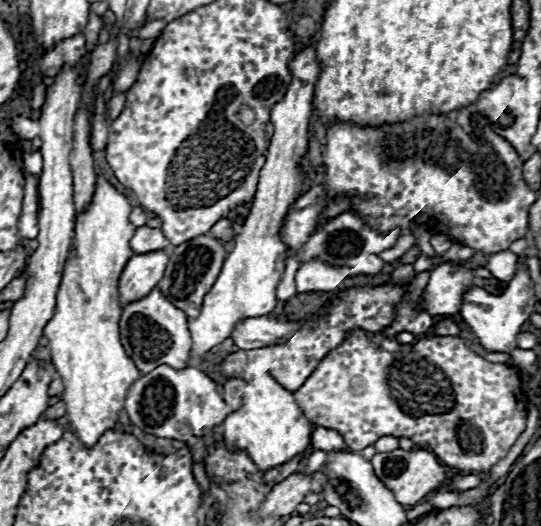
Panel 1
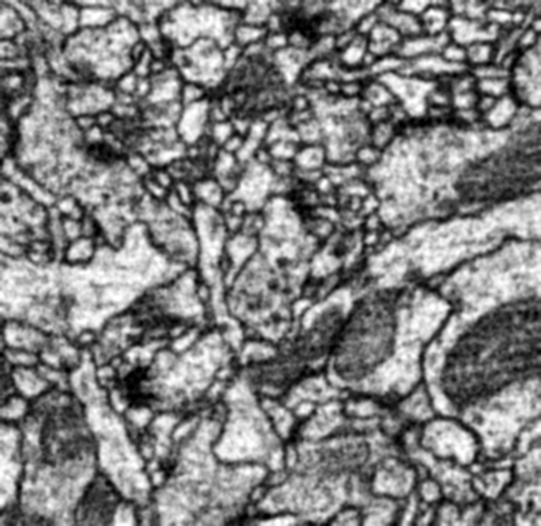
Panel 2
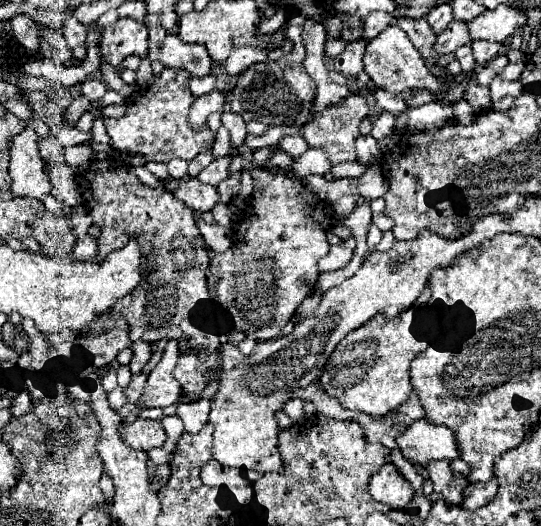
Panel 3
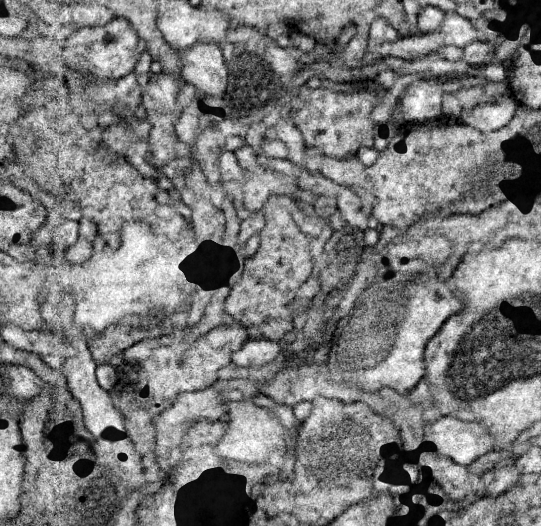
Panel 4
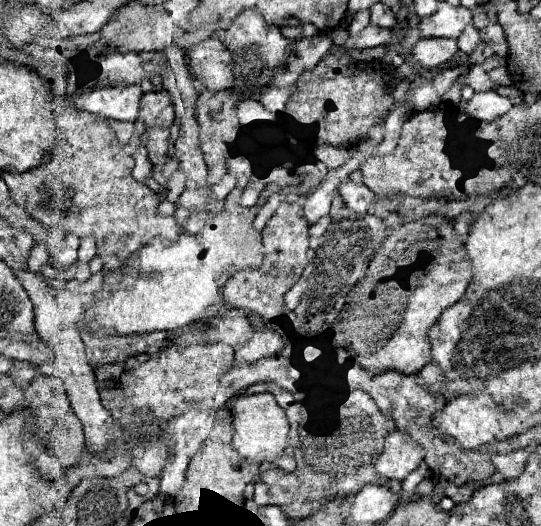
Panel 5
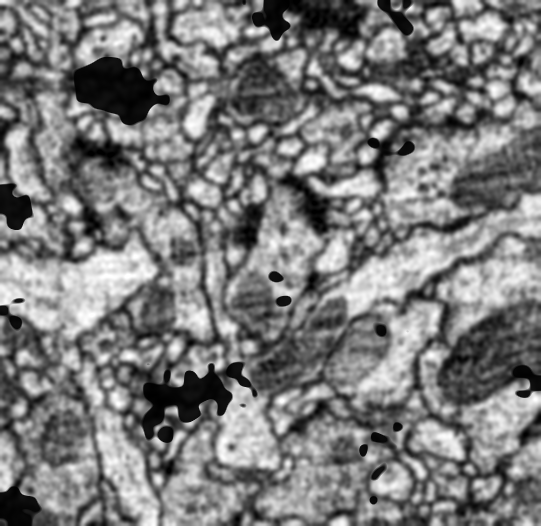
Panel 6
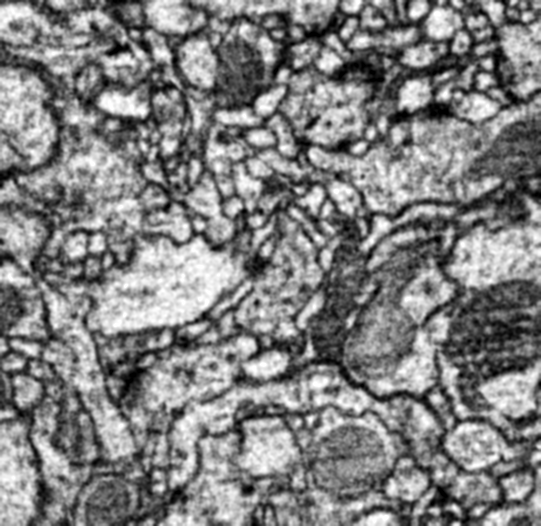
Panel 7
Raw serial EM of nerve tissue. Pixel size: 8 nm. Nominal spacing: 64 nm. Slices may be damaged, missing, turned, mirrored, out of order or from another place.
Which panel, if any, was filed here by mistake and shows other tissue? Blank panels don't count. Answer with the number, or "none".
1

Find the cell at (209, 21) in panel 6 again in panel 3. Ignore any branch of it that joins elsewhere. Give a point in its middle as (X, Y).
(225, 24)

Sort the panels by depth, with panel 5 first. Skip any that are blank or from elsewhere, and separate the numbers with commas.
5, 7, 4, 2, 6, 3

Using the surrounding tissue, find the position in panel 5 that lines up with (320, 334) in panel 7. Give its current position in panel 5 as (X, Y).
(310, 312)

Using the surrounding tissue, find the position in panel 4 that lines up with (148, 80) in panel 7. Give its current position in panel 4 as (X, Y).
(138, 70)

